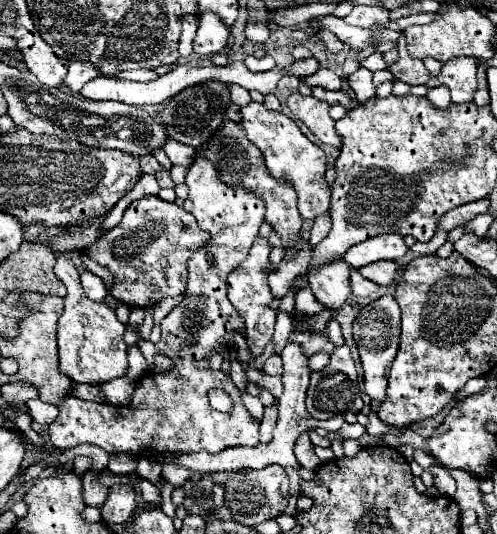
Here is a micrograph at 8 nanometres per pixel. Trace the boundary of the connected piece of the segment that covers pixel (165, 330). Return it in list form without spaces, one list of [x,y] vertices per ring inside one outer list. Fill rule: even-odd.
[[[196,158],[194,166],[188,170],[186,184],[190,188],[188,198],[194,202],[192,214],[198,226],[210,234],[210,240],[188,260],[188,288],[180,294],[180,304],[160,322],[162,338],[156,342],[156,348],[172,360],[170,370],[142,376],[128,404],[130,410],[106,402],[64,398],[58,406],[58,418],[48,426],[52,446],[66,450],[88,442],[100,446],[108,454],[158,458],[158,454],[216,454],[230,446],[256,446],[260,442],[258,424],[246,410],[232,378],[222,370],[198,368],[196,364],[218,348],[234,348],[234,344],[224,342],[226,334],[238,332],[246,336],[244,320],[226,296],[226,276],[248,258],[260,224],[264,222],[264,202],[250,192],[240,194],[244,188],[230,188],[220,182],[214,166],[202,158]],[[212,388],[222,388],[232,396],[232,412],[224,414],[212,410],[208,402],[208,390]]]

